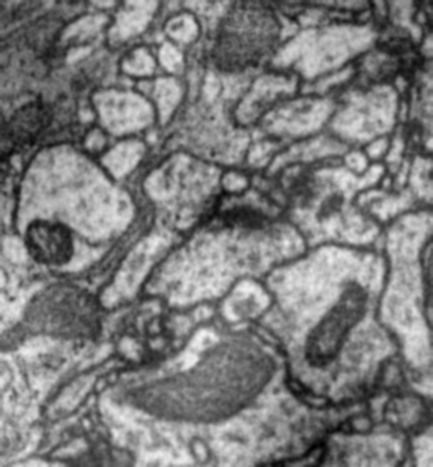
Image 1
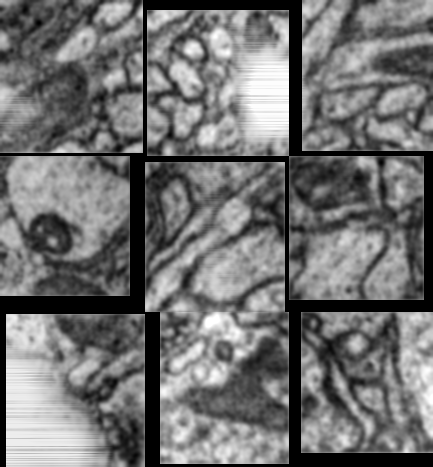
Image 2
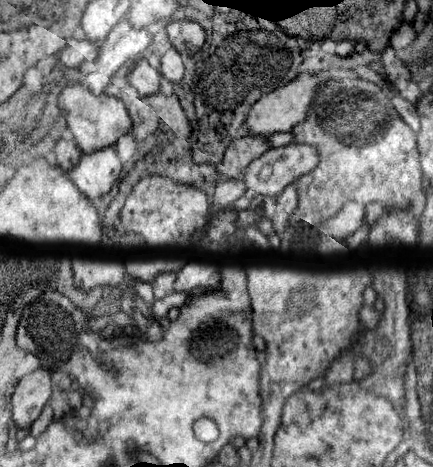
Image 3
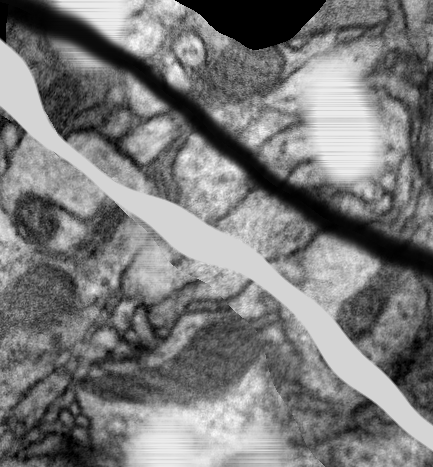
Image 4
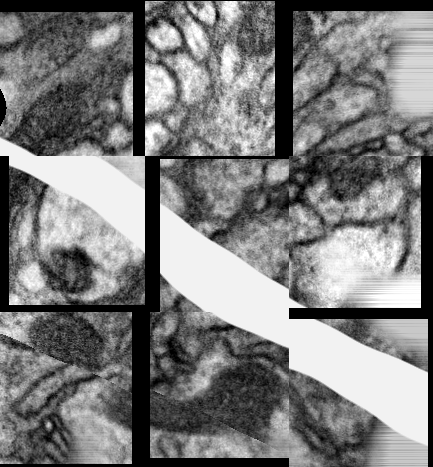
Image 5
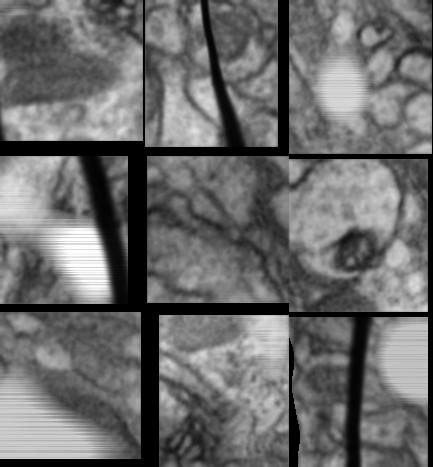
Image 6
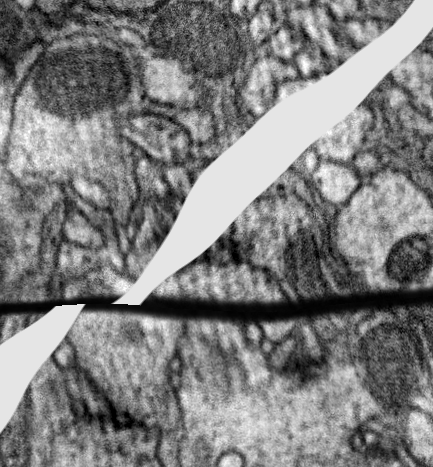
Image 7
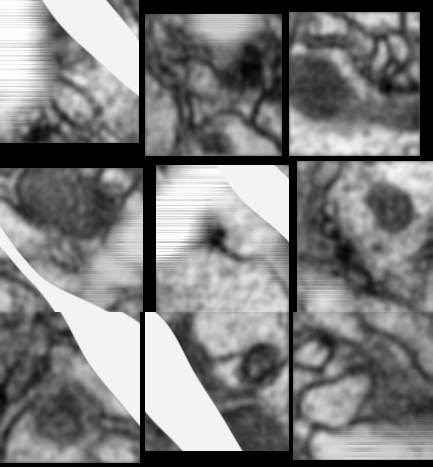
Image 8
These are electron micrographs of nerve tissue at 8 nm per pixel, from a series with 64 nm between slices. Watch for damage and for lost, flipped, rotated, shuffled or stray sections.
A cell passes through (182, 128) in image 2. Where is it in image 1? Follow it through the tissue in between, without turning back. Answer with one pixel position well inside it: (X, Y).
(168, 94)

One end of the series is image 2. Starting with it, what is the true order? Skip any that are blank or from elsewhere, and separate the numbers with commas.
2, 6, 5, 1, 4, 8, 3, 7

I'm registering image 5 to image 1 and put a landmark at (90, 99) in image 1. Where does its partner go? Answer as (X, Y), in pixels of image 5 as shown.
(113, 85)

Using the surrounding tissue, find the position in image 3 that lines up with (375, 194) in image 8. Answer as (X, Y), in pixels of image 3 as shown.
(324, 283)

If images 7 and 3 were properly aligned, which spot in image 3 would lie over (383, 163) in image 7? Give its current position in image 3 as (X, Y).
(43, 154)

